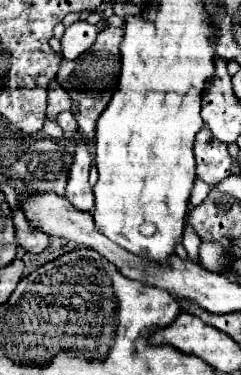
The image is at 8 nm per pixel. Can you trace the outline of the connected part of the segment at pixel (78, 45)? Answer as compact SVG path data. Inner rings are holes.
M76 21L76 23L72 23L66 29L64 37L62 37L64 59L76 59L86 49L90 49L94 45L100 29L102 29L102 25L92 25L88 21Z

